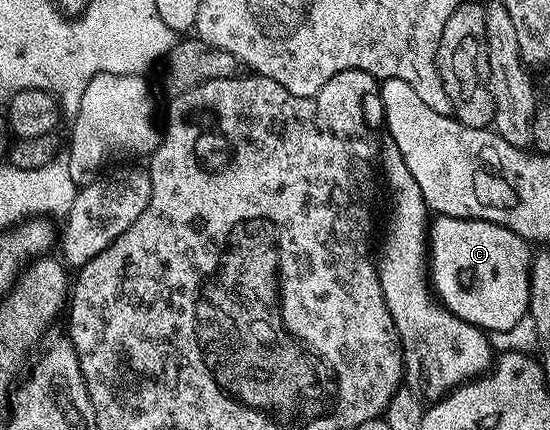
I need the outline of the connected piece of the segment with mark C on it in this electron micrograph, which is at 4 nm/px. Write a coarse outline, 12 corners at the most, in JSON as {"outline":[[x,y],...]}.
{"outline":[[437,215],[441,306],[486,333],[526,318],[531,247],[498,223]]}

